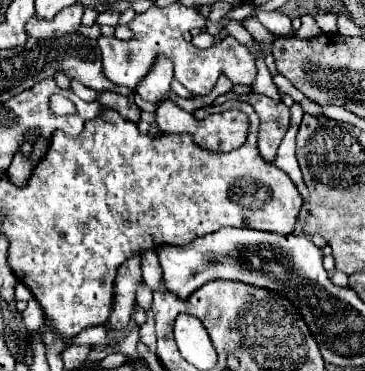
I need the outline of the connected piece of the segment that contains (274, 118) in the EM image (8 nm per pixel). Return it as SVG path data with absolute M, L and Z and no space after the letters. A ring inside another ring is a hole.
M232 91L220 95L215 99L213 105L221 105L229 99L239 99L252 104L256 114L260 116L260 132L258 132L258 152L266 162L274 162L276 150L280 140L284 138L288 126L290 126L290 110L282 102L274 102L268 96L262 94L248 94L248 96L237 96Z

